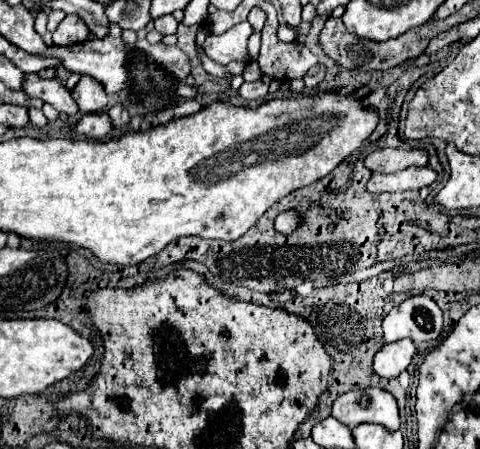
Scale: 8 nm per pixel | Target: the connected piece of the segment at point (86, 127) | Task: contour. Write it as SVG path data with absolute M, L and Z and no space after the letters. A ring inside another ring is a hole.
M103 112L103 116L83 116L75 126L73 132L77 136L85 136L85 138L93 138L93 140L103 140L109 132L111 132L111 122L107 112Z

